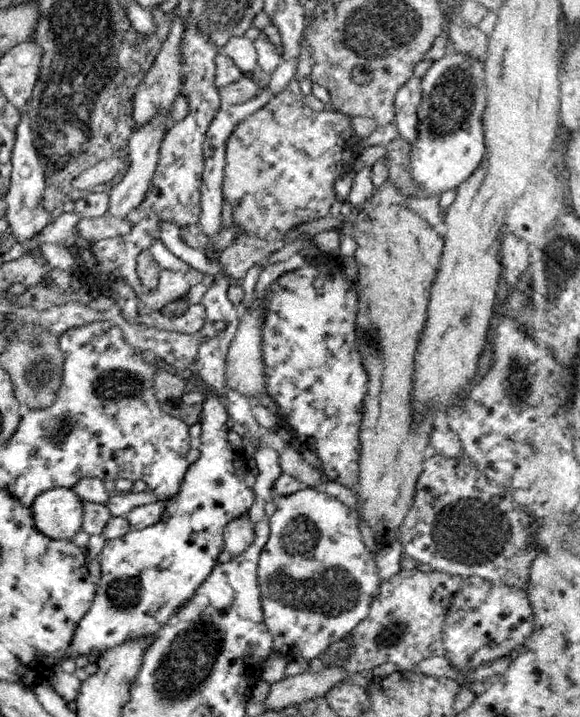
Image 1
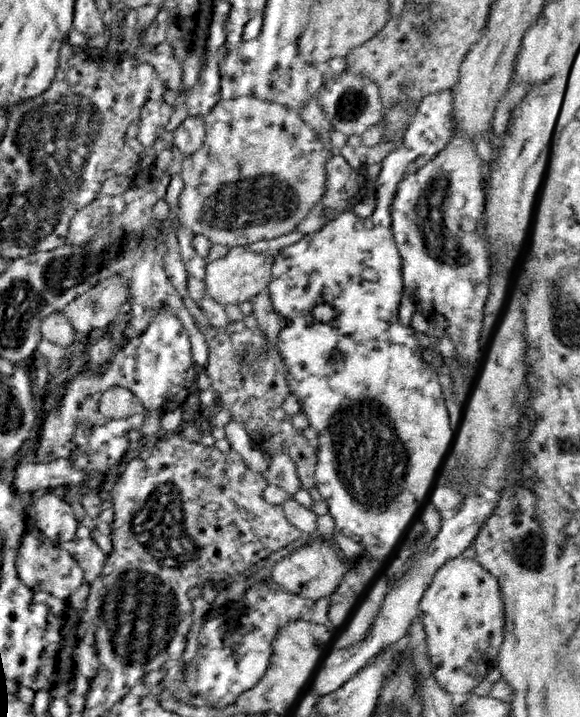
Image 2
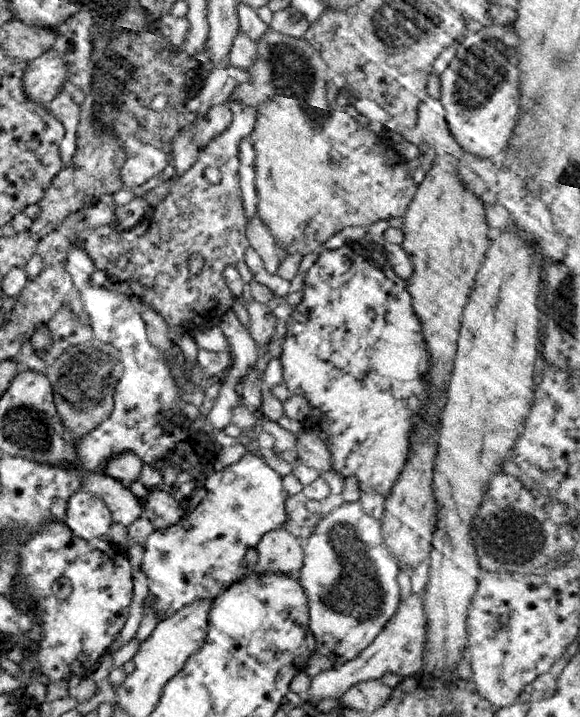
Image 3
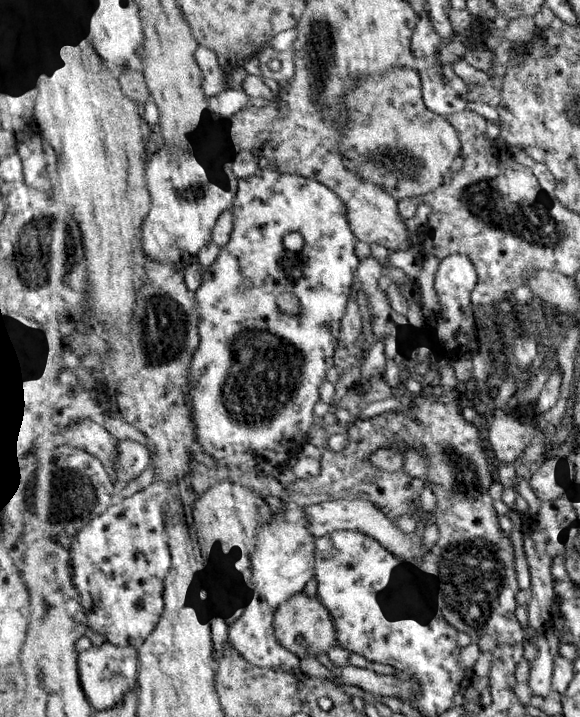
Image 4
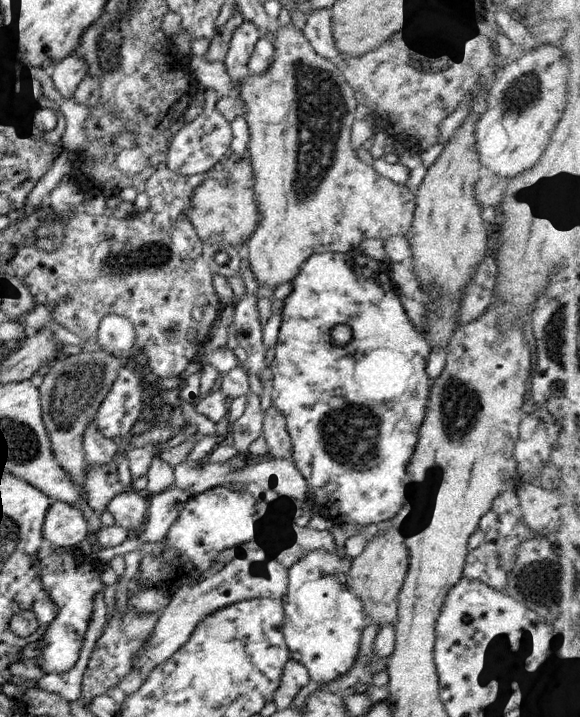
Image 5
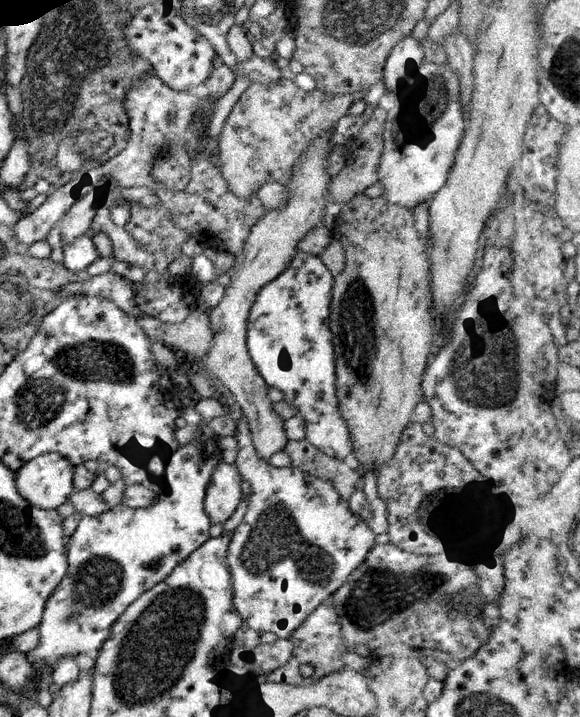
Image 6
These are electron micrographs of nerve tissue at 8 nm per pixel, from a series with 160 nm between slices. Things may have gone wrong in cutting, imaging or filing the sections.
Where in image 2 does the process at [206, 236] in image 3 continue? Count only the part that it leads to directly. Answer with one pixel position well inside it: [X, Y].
[9, 309]

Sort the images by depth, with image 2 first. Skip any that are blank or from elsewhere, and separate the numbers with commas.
2, 4, 5, 3, 1, 6

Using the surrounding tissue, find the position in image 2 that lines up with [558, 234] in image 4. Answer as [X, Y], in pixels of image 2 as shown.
[63, 265]

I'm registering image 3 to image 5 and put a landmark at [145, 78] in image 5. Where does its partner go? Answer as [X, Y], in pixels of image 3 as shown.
[145, 70]

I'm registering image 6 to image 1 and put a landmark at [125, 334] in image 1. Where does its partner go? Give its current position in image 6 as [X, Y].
[107, 311]

